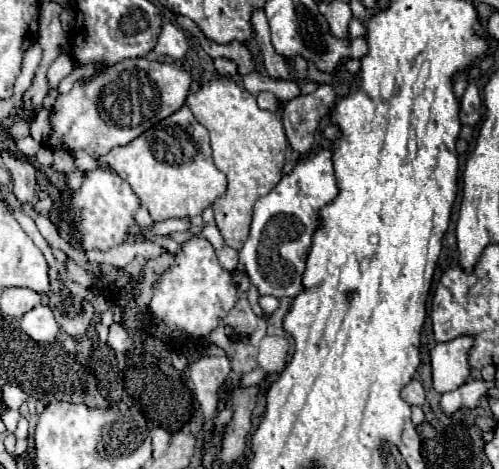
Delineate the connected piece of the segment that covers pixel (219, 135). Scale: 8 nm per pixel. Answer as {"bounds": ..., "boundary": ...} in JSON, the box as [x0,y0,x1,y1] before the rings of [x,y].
{"bounds":[186,77,288,249],"boundary":[[[228,77],[216,79],[196,93],[190,93],[186,105],[194,113],[196,121],[208,129],[214,165],[228,177],[226,193],[212,205],[216,225],[224,237],[224,243],[232,249],[240,249],[248,239],[256,199],[266,195],[282,179],[288,149],[282,121],[276,113],[260,109],[256,105],[256,97]]]}

